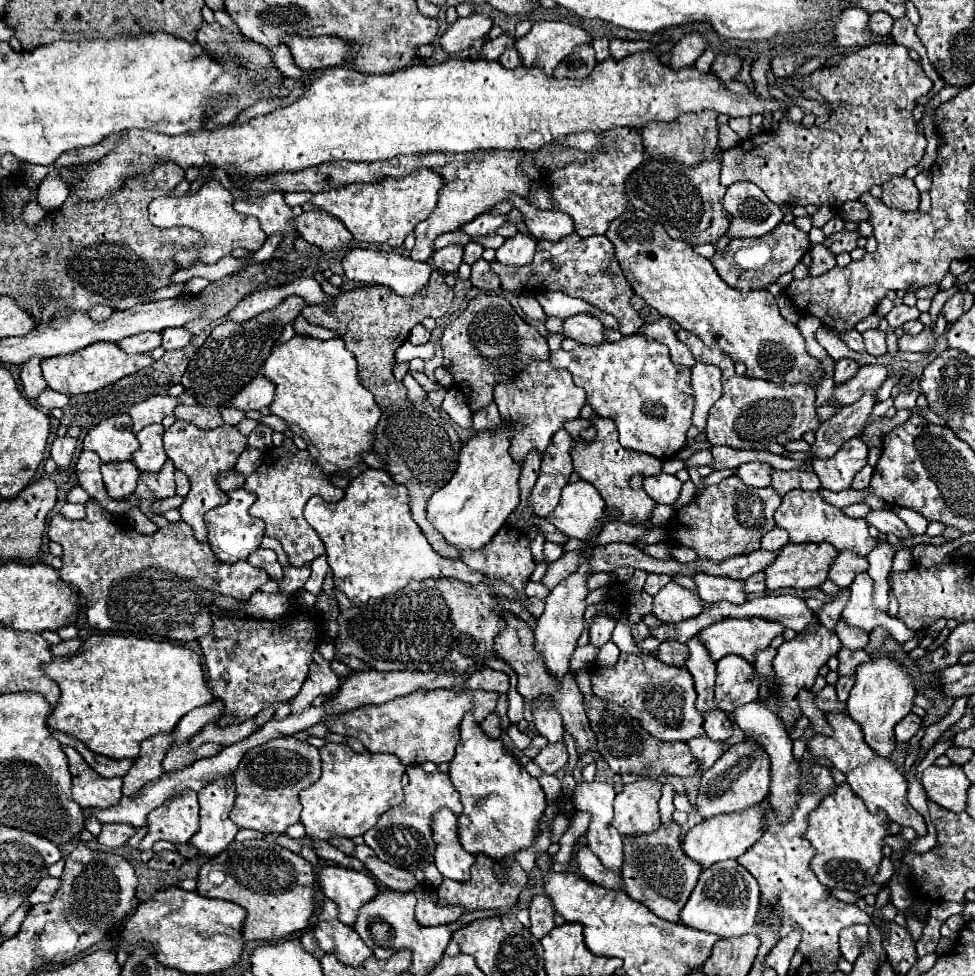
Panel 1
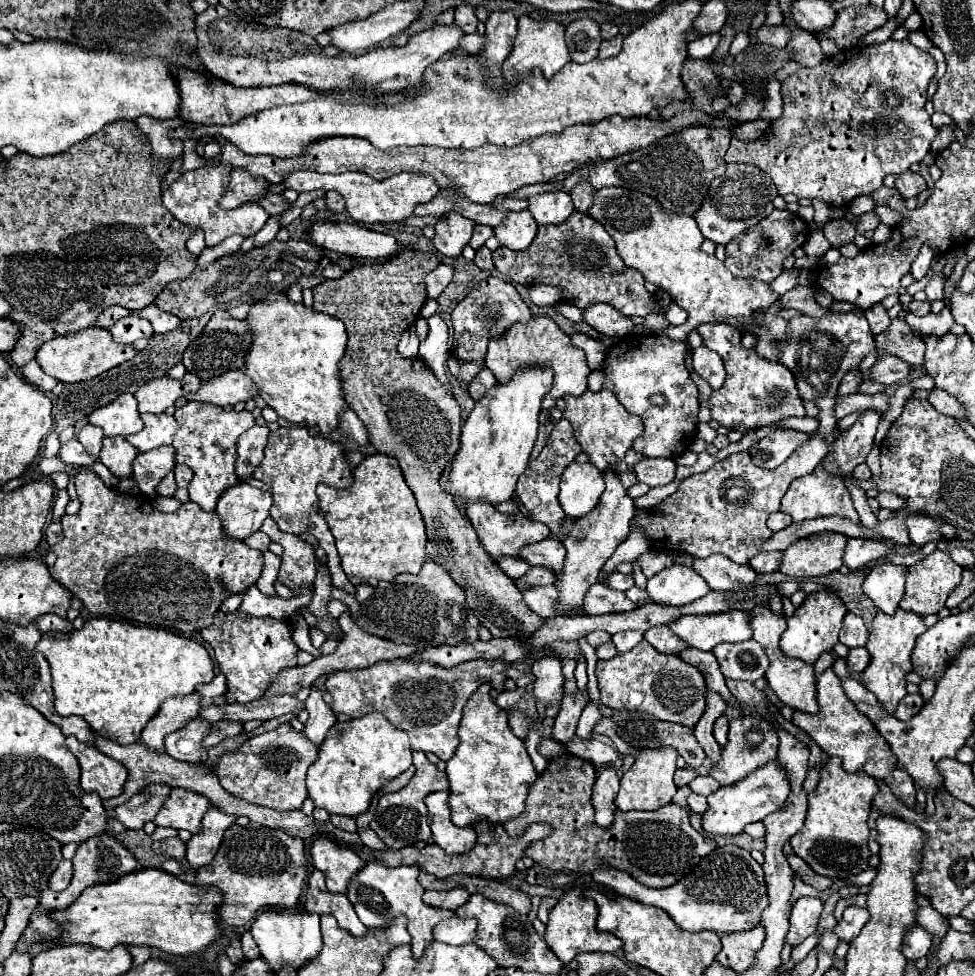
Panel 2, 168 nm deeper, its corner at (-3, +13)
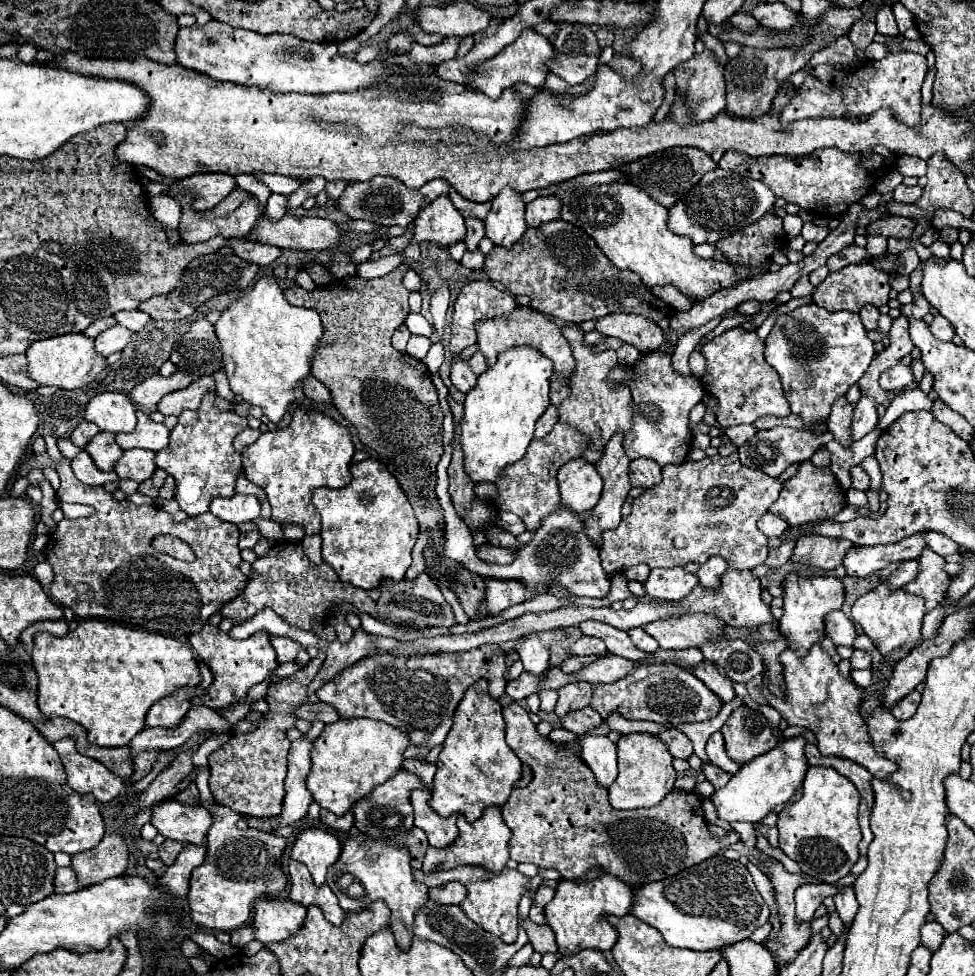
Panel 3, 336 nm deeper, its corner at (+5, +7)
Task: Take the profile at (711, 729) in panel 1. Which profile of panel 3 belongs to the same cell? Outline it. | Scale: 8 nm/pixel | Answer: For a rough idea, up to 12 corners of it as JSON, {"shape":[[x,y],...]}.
{"shape":[[714,732],[706,744],[712,764],[736,774],[740,764],[732,762],[724,750],[722,732]]}

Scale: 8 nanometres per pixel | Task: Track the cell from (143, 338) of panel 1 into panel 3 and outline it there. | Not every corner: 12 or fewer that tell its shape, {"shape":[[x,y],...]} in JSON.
{"shape":[[122,326],[104,330],[94,348],[104,358],[120,352],[132,340]]}

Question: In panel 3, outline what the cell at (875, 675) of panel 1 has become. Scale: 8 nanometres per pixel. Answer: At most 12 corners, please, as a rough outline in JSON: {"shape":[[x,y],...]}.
{"shape":[[878,584],[852,606],[882,656],[920,640],[924,600]]}

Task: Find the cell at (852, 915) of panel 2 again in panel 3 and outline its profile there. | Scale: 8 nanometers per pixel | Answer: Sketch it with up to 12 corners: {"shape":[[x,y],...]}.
{"shape":[[842,886],[834,896],[844,924],[852,924],[858,900],[852,886]]}

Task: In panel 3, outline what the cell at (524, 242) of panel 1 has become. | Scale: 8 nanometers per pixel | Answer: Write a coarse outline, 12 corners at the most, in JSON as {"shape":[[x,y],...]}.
{"shape":[[504,188],[484,218],[486,236],[510,248],[526,232],[522,194]]}

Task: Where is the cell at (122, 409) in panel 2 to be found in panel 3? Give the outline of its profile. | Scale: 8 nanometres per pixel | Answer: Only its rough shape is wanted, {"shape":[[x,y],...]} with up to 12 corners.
{"shape":[[102,392],[84,418],[106,432],[132,432],[136,408],[126,394]]}

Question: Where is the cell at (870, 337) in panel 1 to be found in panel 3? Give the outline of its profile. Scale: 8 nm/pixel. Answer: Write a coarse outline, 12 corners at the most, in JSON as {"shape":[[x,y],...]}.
{"shape":[[866,304],[860,310],[866,330],[874,330],[880,318],[876,306]]}

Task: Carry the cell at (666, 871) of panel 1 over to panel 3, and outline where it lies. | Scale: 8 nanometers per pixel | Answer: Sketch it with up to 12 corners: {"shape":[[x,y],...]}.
{"shape":[[518,702],[508,746],[532,768],[502,806],[512,860],[630,886],[740,842],[672,790],[614,810],[570,744]]}

